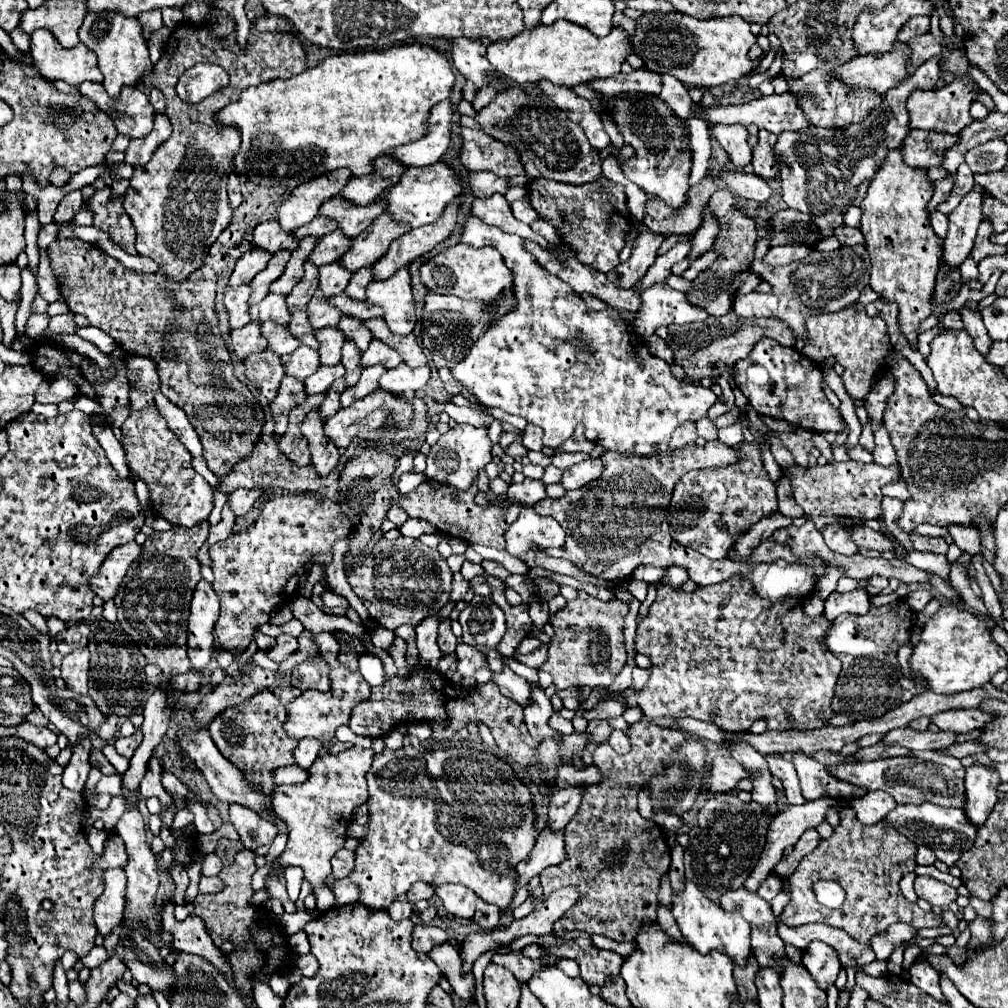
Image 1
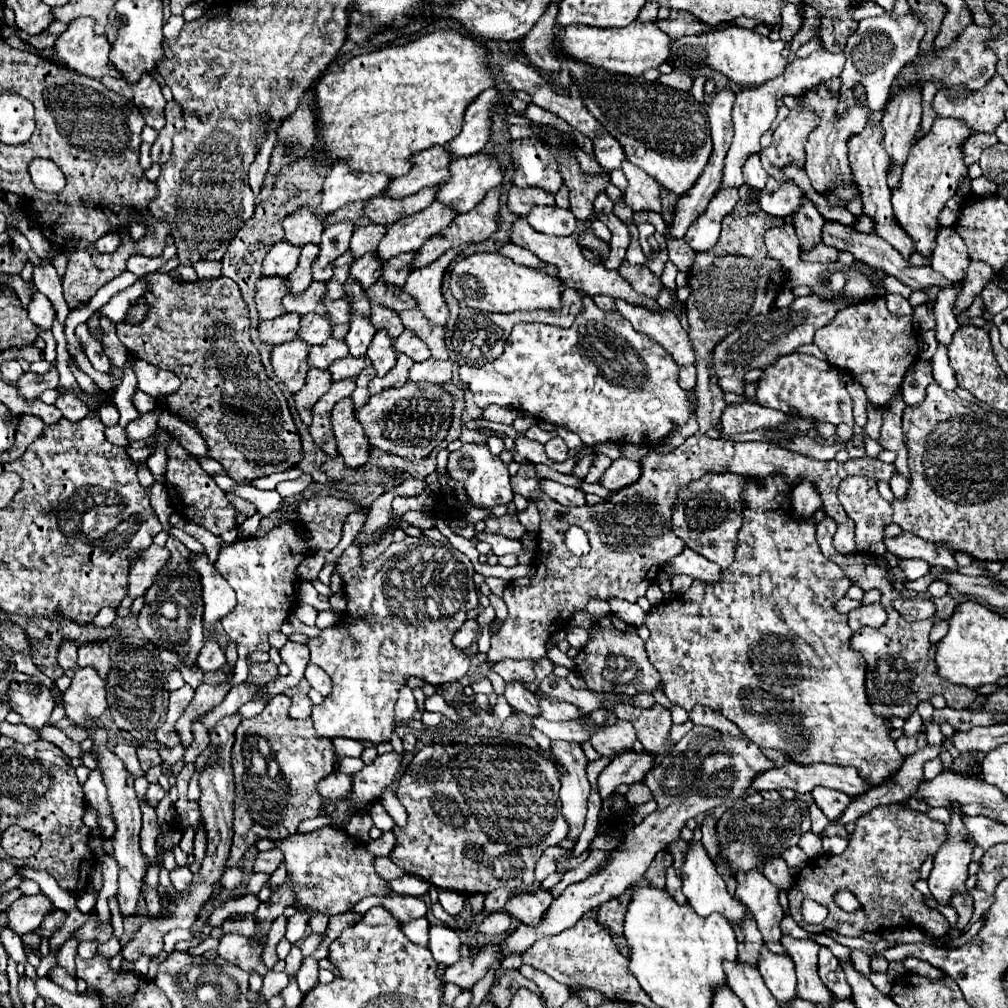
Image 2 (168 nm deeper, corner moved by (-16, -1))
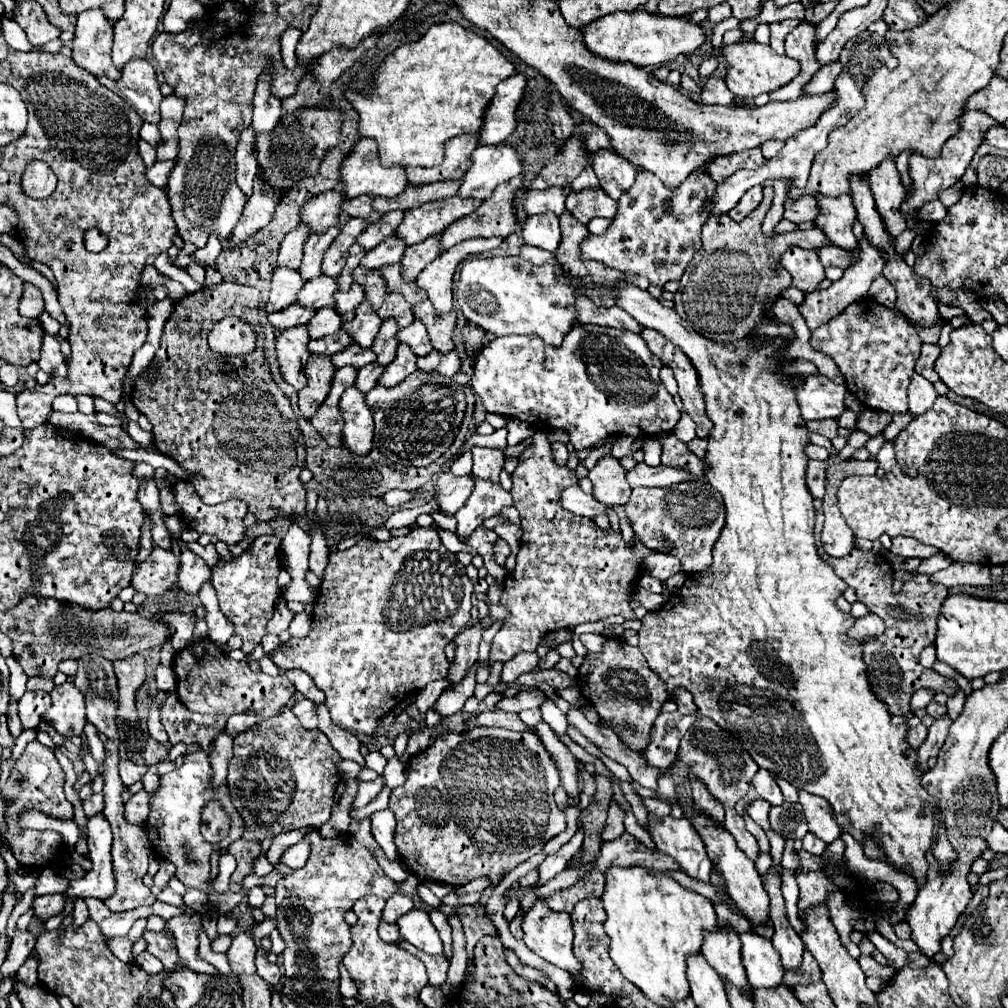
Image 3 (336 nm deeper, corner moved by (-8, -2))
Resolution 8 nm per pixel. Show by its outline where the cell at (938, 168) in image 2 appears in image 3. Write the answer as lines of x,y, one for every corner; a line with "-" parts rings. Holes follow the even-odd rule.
966,111
966,115
962,115
962,127
960,131
948,139
942,147
942,155
938,159
926,159
922,155
910,155
910,179
912,179
912,191
910,195
906,197
906,201
902,203
900,211
902,215
914,215
916,209
920,209
924,203
932,201
938,197
938,193
942,189
948,189
952,187
956,181
962,179
964,171
968,169
976,149
982,145
984,141
984,135
990,127
994,127
994,119
990,115
984,115
982,111

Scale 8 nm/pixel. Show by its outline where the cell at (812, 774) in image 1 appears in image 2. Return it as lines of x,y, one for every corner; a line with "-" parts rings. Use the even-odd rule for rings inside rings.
816,788
816,790
812,790
812,798
818,804
818,808
830,820
836,820
838,814
842,814
844,806
850,804
850,796
848,794
840,794
838,790
828,790
828,788

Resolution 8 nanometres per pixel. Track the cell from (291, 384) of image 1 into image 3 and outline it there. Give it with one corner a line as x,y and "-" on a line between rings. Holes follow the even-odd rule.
310,355
306,373
308,373
308,385
298,393
298,405
304,419
310,419
328,397
336,367
332,367
330,357
326,355

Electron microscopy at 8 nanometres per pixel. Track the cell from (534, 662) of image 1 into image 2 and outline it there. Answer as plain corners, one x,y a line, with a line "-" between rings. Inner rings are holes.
502,660
494,666
494,672
498,672
506,682
508,680
524,680
534,682
534,662
532,660

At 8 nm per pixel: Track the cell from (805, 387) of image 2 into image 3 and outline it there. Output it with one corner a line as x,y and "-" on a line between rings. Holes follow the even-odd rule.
808,375
796,383
798,405
806,421
838,419
846,409
844,393
844,385
836,385
824,375

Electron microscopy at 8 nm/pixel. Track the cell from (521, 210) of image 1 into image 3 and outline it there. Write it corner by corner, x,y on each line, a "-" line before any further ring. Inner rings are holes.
550,213
530,215
522,223
522,235
524,235
526,245
540,247
540,249
554,253
556,247
560,245
560,239
562,239
558,217
550,215

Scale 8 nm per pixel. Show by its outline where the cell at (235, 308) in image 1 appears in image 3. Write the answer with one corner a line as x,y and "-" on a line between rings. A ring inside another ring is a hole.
276,267
272,275
272,289
270,289
270,299
266,305
268,313
282,311
284,307
292,305
296,301
296,295
300,287
304,287
306,279
298,273
298,269
290,267

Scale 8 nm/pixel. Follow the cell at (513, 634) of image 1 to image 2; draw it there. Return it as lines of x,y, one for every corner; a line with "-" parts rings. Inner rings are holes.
694,434
690,438
686,438
684,444
680,444
678,448
674,448
672,452
664,454
664,452
656,452
650,450
642,460
642,474
640,480
636,480
632,486
624,486
618,492
612,492
610,498
606,498
602,504
584,504
584,506
560,506
558,502
546,498
546,494
540,490
541,478
537,475
535,466
532,464
522,465
518,474
510,478
512,489
514,492
524,496
526,499
530,497
538,502
538,510
542,516
540,522
540,536
538,536
538,550
536,550
536,574
530,578
528,586
506,586
502,598
508,606
508,620
502,624
500,632
496,636
492,636
492,648
488,652
488,660
492,662
500,662
504,658
512,658
512,660
540,660
546,656
546,642
550,638
550,634
558,632
564,628
564,624
568,624
566,620
572,616
572,612
582,610
586,606
586,602
596,596
596,598
610,598
610,596
618,596
624,598
628,602
636,602
640,596
646,594
648,586
654,582
656,574
662,570
664,562
670,562
670,558
678,556
684,550
684,542
680,542
680,538
676,538
676,534
672,534
672,510
678,498
678,490
688,486
688,482
702,478
708,472
734,472
734,474
742,474
742,476
754,476
754,478
766,478
766,476
784,476
788,486
794,486
796,482
804,482
810,480
820,498
822,498
822,506
826,516
834,518
838,530
834,534
834,548
840,554
852,554
856,544
854,544
854,526
852,526
852,518
848,518
848,514
844,514
844,508
840,506
838,500
838,486
844,478
860,474
866,478
872,478
874,482
890,482
896,468
894,464
884,464
880,460
872,460
872,458
858,458
858,460
848,460
844,464
830,460
830,462
820,462
802,454
794,454
790,450
778,448
776,444
770,442
732,442
732,440
712,440
704,434
-
568,526
580,526
588,540
590,540
590,554
576,558
570,556
568,548
564,546
564,530
568,530

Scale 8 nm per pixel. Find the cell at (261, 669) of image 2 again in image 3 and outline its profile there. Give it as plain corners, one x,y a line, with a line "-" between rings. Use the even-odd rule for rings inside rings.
208,637
176,651
172,671
178,679
176,695
180,703
196,713
226,717
234,713
256,713
260,719
270,719
272,715
278,715
296,693
294,685
284,675
270,677
262,671
254,673
246,661
232,661

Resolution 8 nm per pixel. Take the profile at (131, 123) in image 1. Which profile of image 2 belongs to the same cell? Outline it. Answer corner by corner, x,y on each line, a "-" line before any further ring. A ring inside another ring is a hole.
144,74
144,78
140,78
138,84
126,84
126,82
122,82
122,78
104,76
102,84
106,88
110,88
112,92
122,94
124,98
128,98
134,106
140,106
140,114
142,114
146,126
150,126
154,130
164,128
166,100
160,92
158,82
150,74

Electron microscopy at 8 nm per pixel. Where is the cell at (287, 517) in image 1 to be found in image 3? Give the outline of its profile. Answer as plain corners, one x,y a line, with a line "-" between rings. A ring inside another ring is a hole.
262,535
254,541
246,553
236,557
230,563
220,561
214,567
214,589
220,595
220,609
222,613
234,623
236,635
242,637
244,653
252,653
254,647
260,643
262,635
266,633
266,623
272,619
274,603
280,595
276,585
276,577
280,573
280,541
274,535

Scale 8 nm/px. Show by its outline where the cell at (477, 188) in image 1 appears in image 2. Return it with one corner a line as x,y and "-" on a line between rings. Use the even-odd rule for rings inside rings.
514,184
510,186
506,206
512,214
526,216
530,208
536,204
554,204
554,194
548,194
542,188
532,188
532,186
528,188
518,188

